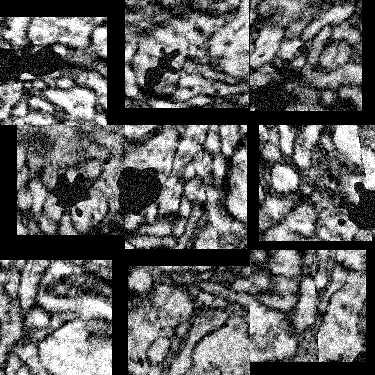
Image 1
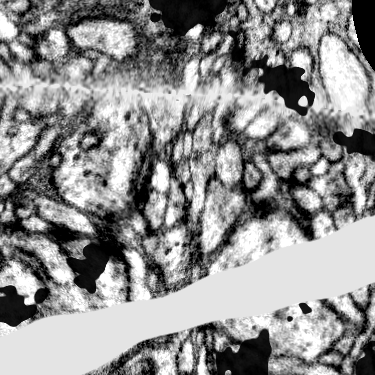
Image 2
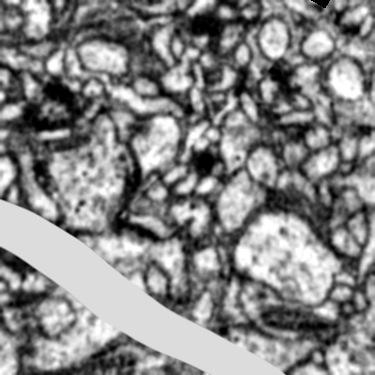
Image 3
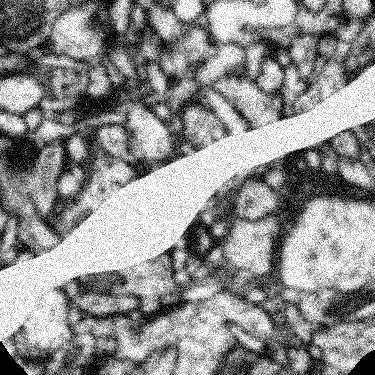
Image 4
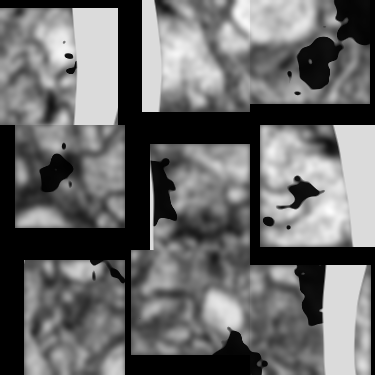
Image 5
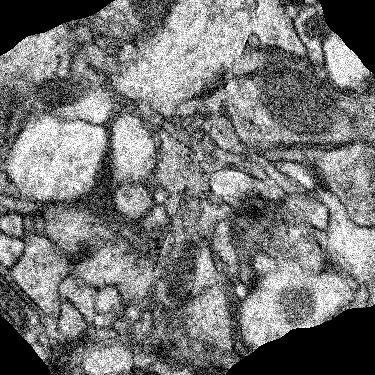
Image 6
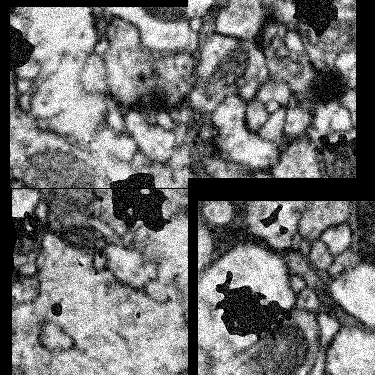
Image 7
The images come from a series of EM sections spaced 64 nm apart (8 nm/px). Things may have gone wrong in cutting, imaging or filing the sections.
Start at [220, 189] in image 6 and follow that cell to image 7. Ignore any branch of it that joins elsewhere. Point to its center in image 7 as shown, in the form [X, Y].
[154, 141]

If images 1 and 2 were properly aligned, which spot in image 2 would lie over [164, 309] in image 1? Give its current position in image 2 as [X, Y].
[85, 183]

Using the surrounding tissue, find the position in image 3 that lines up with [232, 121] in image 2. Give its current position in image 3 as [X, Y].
[263, 124]

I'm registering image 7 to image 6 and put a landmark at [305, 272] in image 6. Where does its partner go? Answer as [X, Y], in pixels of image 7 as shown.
[141, 23]

